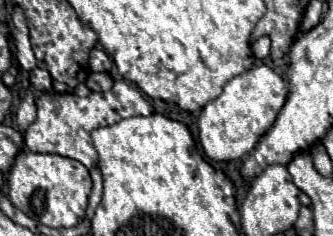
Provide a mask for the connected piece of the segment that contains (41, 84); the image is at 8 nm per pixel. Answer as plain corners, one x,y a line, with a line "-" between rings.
35,68
31,70
31,84
37,88
37,90
43,90
43,92
51,92
53,90
53,78
47,70
43,68

